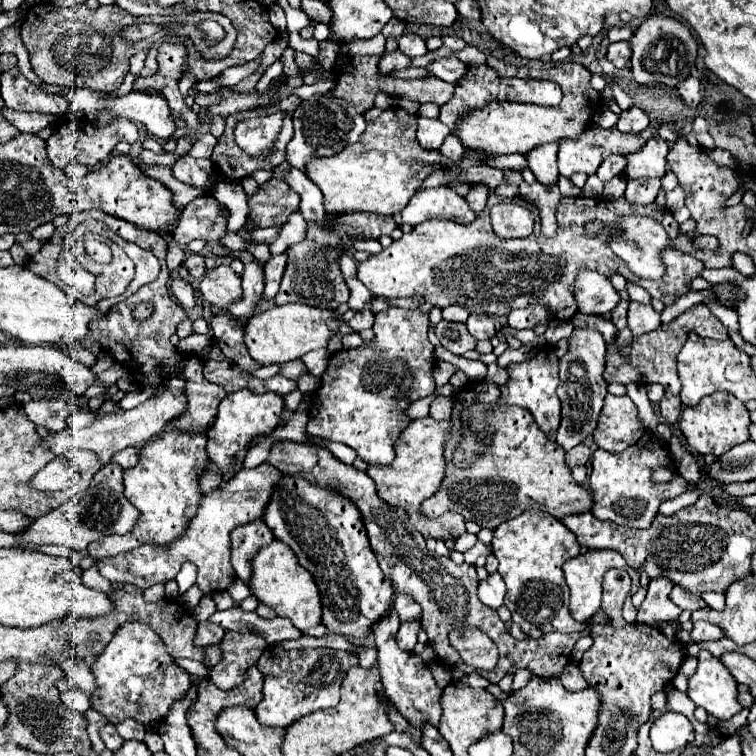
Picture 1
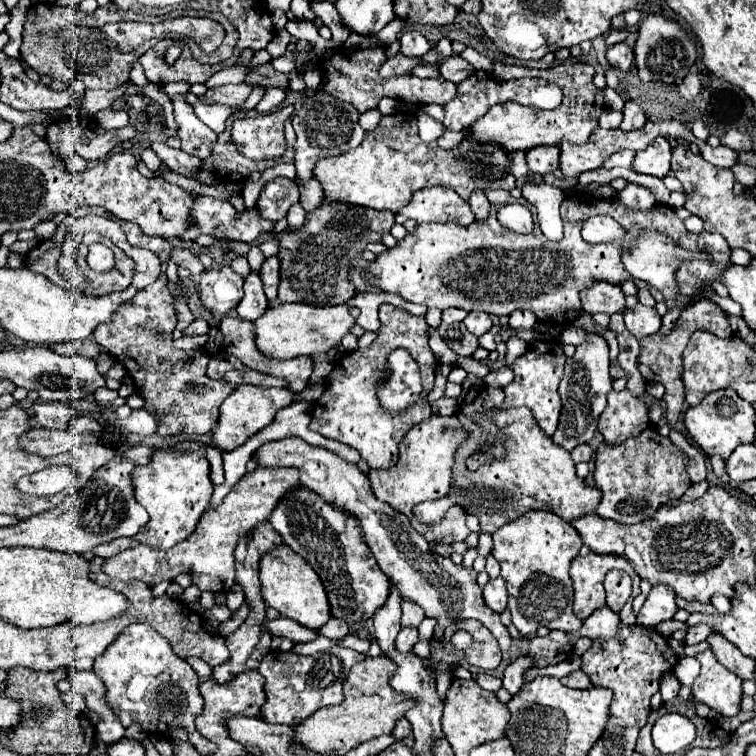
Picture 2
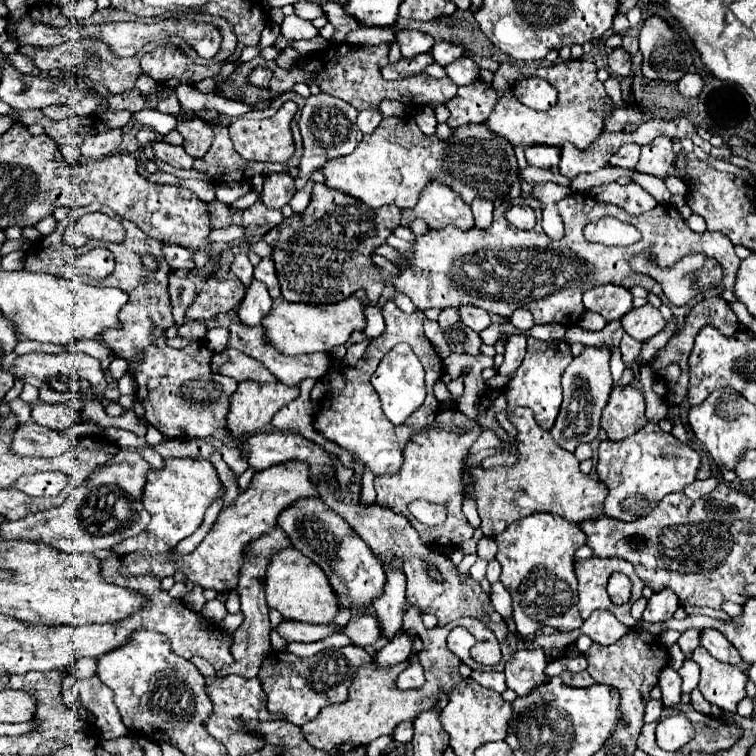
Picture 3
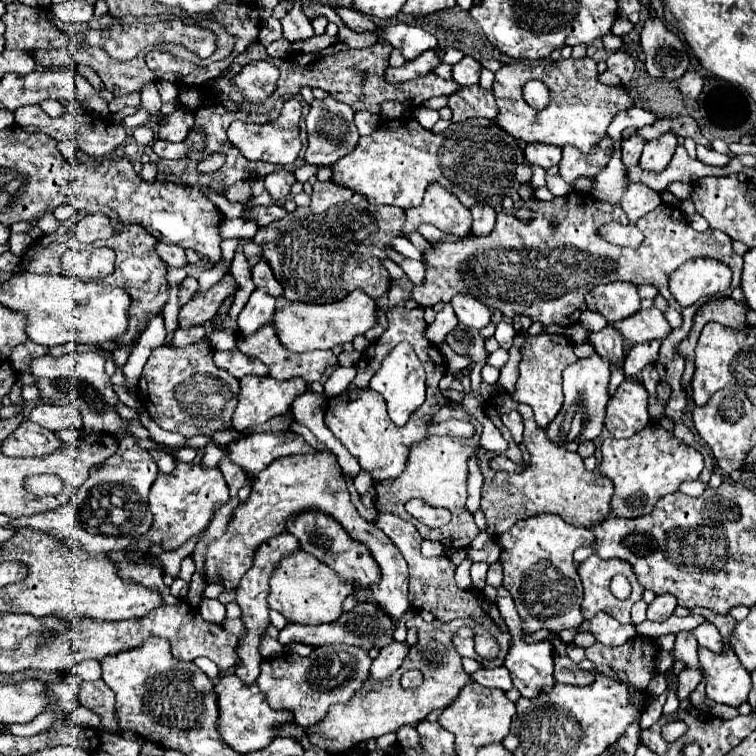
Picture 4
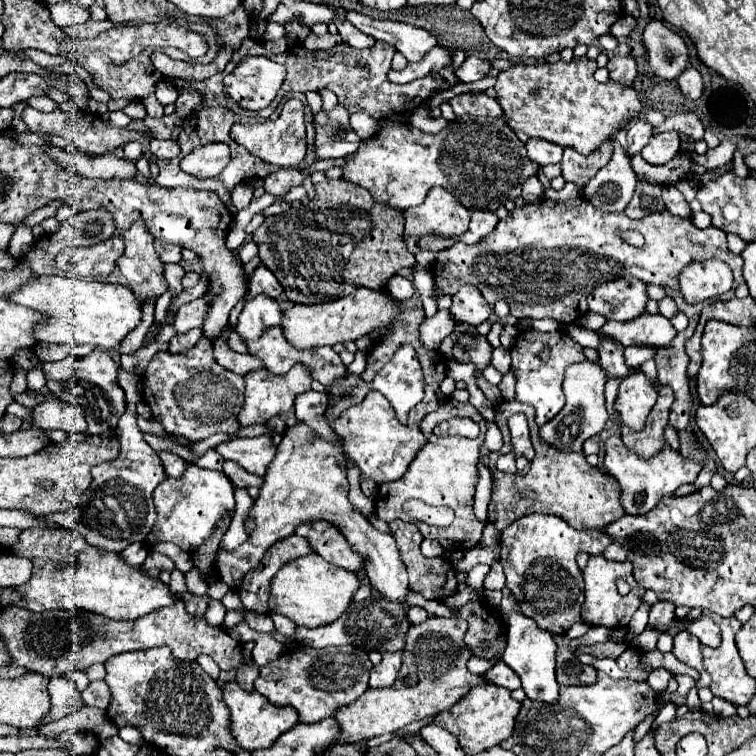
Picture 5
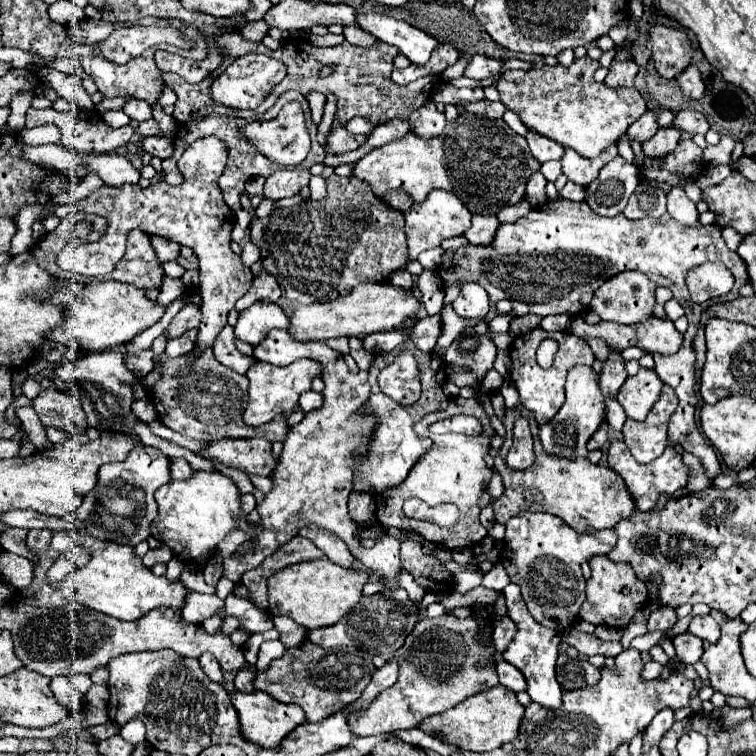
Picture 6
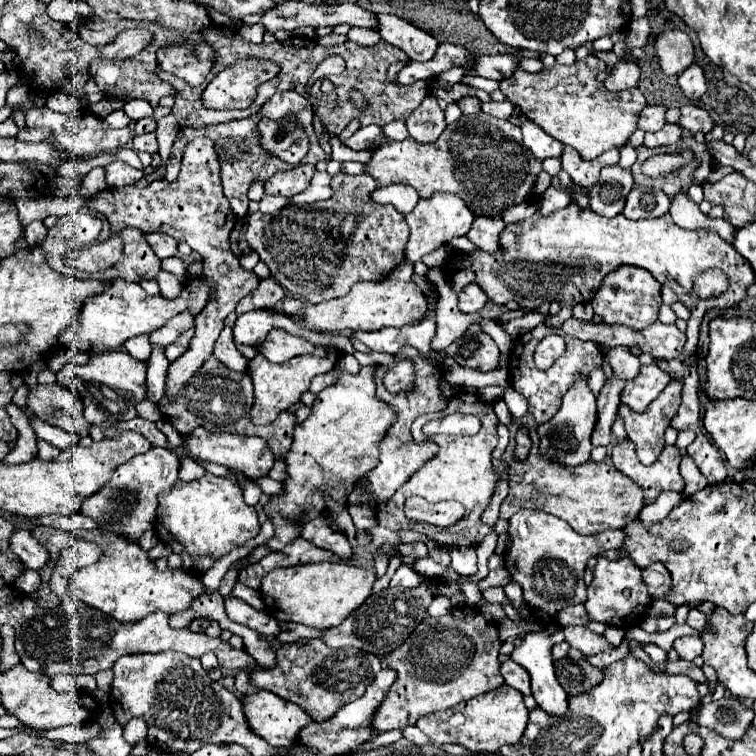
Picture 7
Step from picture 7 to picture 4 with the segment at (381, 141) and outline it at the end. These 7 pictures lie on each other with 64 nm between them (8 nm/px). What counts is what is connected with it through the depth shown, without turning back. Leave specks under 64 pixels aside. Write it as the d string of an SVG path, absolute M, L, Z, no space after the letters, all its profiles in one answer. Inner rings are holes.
M334 98L314 100L310 104L310 112L306 116L306 130L308 130L308 140L310 140L310 146L306 150L306 162L318 164L318 166L330 166L342 156L350 154L356 148L358 138L360 138L356 132L356 126L352 124L352 108Z

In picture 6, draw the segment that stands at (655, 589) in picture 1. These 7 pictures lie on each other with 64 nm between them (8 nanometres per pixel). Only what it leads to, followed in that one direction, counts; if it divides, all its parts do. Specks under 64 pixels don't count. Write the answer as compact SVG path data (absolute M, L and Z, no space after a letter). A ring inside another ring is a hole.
M662 606L660 610L650 614L646 626L648 626L648 632L664 632L664 630L670 630L674 624L676 624L674 608Z

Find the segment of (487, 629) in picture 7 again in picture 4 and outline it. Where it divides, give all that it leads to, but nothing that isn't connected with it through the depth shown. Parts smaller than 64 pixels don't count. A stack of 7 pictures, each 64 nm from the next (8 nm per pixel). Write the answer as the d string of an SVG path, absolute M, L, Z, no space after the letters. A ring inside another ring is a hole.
M460 620L420 622L416 626L418 644L410 646L410 652L404 658L404 664L392 676L392 680L386 680L386 682L366 680L364 688L356 694L356 698L352 698L346 704L332 706L328 710L328 716L320 720L320 724L314 724L312 728L308 728L308 732L320 732L320 736L312 736L310 742L332 754L344 754L350 748L358 746L360 742L384 736L388 732L396 732L404 724L416 726L432 710L448 708L456 700L460 690L466 684L474 682L474 678L464 672L462 658L452 642L452 636L458 628L460 628ZM414 668L418 668L424 674L424 682L418 688L404 690L400 686L400 676L404 674L404 670L414 670Z

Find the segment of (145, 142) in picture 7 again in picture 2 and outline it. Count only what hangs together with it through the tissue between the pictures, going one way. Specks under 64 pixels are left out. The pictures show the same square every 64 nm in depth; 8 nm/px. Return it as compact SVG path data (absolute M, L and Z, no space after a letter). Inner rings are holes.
M154 142L150 148L176 174L182 174L182 176L188 176L190 178L200 168L200 158L190 156L184 150L174 150L174 148L166 146L164 142Z

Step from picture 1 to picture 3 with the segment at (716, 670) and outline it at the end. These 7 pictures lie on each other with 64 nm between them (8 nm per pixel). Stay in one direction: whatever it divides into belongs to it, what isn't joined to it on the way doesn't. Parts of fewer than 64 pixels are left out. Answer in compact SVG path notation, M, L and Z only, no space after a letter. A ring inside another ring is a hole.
M696 648L692 660L698 662L702 670L702 678L698 684L702 696L722 710L736 712L738 702L746 698L746 672L740 672L738 666L724 664L712 658L706 648Z

